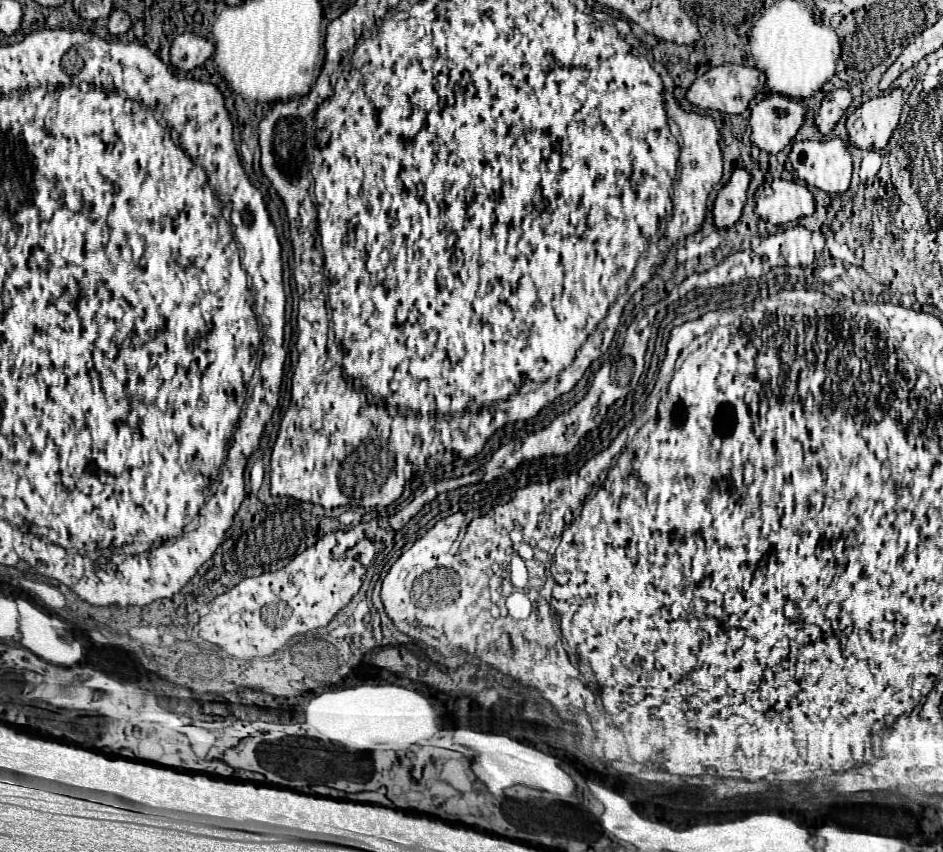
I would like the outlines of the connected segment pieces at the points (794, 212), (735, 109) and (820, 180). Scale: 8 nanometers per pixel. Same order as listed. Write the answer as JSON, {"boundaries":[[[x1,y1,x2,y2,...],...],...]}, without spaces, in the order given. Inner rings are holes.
{"boundaries":[[[773,180,765,182,757,194,755,212,769,224,787,224,815,212,815,196,807,186,793,180]],[[723,64,717,68,709,68,701,78,693,82,687,90,687,100,705,110,719,110,727,114,743,114,749,108,749,102,757,92,765,88,765,74,755,66,743,64]],[[831,138,831,140,803,140,795,142,791,152,789,152,791,164,795,168,795,174,805,180,811,186,817,186,819,190,825,190,829,194,843,194,849,188,851,182,851,172,853,172,853,158,851,150,841,138]]]}

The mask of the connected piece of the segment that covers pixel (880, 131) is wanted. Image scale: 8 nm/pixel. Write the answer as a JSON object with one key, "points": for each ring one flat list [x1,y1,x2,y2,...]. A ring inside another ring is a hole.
{"points":[[903,88,863,102,849,118,847,132,857,148,881,150,895,132,903,106]]}

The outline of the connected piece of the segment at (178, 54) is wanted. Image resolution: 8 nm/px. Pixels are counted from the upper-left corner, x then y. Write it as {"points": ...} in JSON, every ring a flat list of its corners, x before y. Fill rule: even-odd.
{"points":[[193,32,177,36,171,44,171,62,179,70,193,70,201,66,205,60,209,60,211,54,213,54,213,42]]}

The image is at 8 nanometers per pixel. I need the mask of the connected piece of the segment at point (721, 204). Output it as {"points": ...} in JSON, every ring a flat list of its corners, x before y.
{"points":[[739,168,733,172,731,180,719,190,715,208,713,208,715,224,719,228,731,228,741,218,741,210,747,202,747,190,751,180,753,180,753,174,745,168]]}

